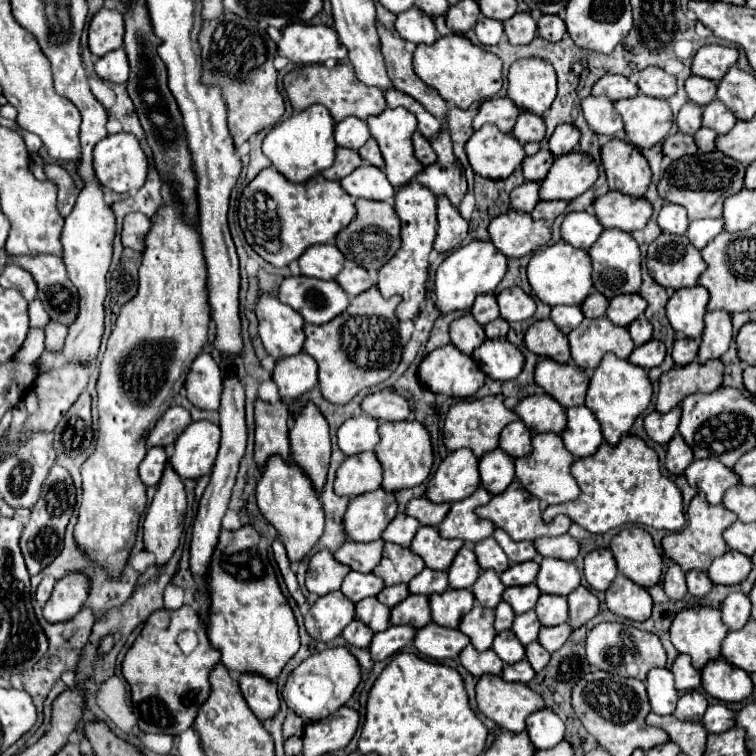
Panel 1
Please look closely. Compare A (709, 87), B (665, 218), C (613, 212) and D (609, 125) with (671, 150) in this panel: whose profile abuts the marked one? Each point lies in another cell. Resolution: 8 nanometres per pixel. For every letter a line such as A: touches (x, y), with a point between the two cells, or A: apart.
A: apart
B: apart
C: apart
D: apart

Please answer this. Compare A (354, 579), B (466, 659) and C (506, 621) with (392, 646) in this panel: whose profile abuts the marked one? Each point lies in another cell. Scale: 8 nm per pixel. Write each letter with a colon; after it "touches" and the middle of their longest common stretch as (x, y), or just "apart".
A: apart
B: apart
C: apart

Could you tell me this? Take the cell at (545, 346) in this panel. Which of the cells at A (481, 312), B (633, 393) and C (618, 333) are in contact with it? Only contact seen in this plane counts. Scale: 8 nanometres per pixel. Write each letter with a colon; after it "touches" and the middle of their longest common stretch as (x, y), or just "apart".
A: apart
B: apart
C: touches (569, 347)

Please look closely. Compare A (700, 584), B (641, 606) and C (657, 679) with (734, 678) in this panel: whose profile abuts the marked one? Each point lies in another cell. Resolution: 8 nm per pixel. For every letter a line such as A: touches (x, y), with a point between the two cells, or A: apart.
A: apart
B: apart
C: apart

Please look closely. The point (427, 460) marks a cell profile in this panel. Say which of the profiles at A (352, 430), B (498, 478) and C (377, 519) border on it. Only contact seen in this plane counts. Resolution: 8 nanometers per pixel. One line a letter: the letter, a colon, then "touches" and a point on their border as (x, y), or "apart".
A: touches (379, 437)
B: apart
C: touches (387, 490)

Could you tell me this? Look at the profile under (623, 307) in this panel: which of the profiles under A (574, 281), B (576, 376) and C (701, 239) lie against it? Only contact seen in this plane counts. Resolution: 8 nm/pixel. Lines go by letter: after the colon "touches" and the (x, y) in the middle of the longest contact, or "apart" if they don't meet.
A: apart
B: apart
C: apart

